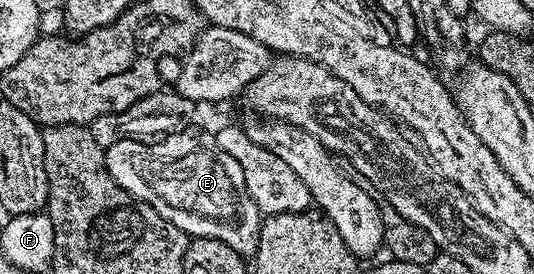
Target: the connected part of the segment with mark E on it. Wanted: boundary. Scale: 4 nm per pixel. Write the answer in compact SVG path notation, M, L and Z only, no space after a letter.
M195 130L178 131L154 141L117 141L105 148L107 172L113 177L116 187L125 189L134 199L140 199L141 202L157 209L161 217L177 225L177 229L181 229L189 237L225 241L225 245L229 245L229 249L237 249L239 255L254 256L255 250L259 248L261 216L257 205L245 189L245 173L241 173L241 165L237 165L237 161L233 161L233 157L229 157L229 153L221 149L221 145L217 145L210 130Z

